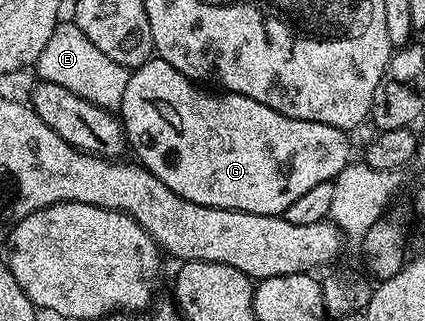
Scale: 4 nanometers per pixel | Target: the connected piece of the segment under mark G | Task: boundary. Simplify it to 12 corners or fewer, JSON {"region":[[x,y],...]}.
{"region":[[153,56],[118,110],[190,203],[279,217],[345,130],[203,93]]}

